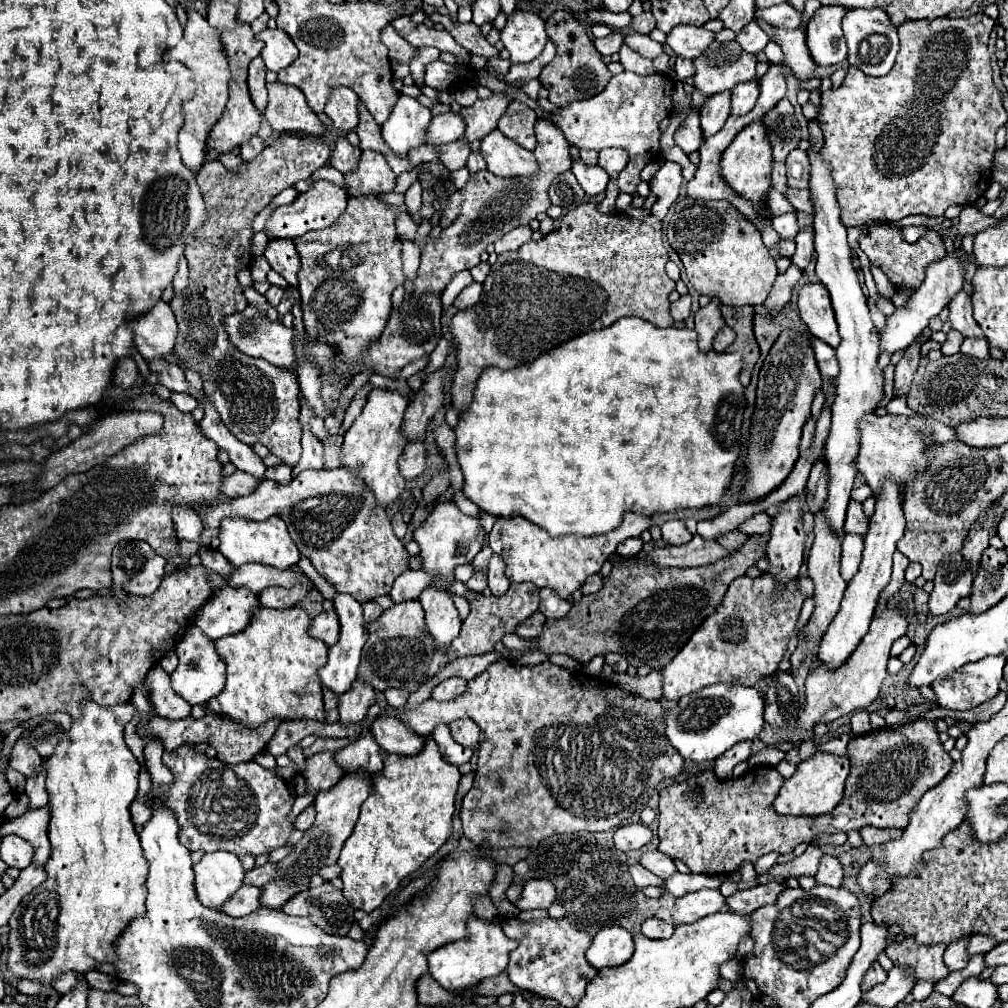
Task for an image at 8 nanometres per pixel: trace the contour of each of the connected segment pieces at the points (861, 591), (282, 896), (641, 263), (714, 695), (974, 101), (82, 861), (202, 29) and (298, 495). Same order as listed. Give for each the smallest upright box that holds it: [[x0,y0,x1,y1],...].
[[819,478,905,670],[259,778,371,910],[451,202,675,412],[665,684,763,762],[819,14,1007,226],[9,700,149,984],[165,10,231,172],[199,470,409,604]]

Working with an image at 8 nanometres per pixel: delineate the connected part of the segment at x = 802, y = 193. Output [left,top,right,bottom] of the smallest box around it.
[785,188,815,214]

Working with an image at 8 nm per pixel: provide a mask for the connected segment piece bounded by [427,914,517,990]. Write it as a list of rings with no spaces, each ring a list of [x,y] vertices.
[[[475,914],[467,918],[467,938],[449,942],[433,952],[427,954],[429,962],[429,974],[445,988],[445,990],[467,990],[475,984],[479,984],[483,978],[497,976],[507,968],[509,962],[509,952],[515,950],[517,942],[507,938],[501,930],[499,920],[481,920]]]

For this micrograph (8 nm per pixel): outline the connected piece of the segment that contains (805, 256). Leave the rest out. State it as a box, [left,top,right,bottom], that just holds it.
[791,228,813,270]

